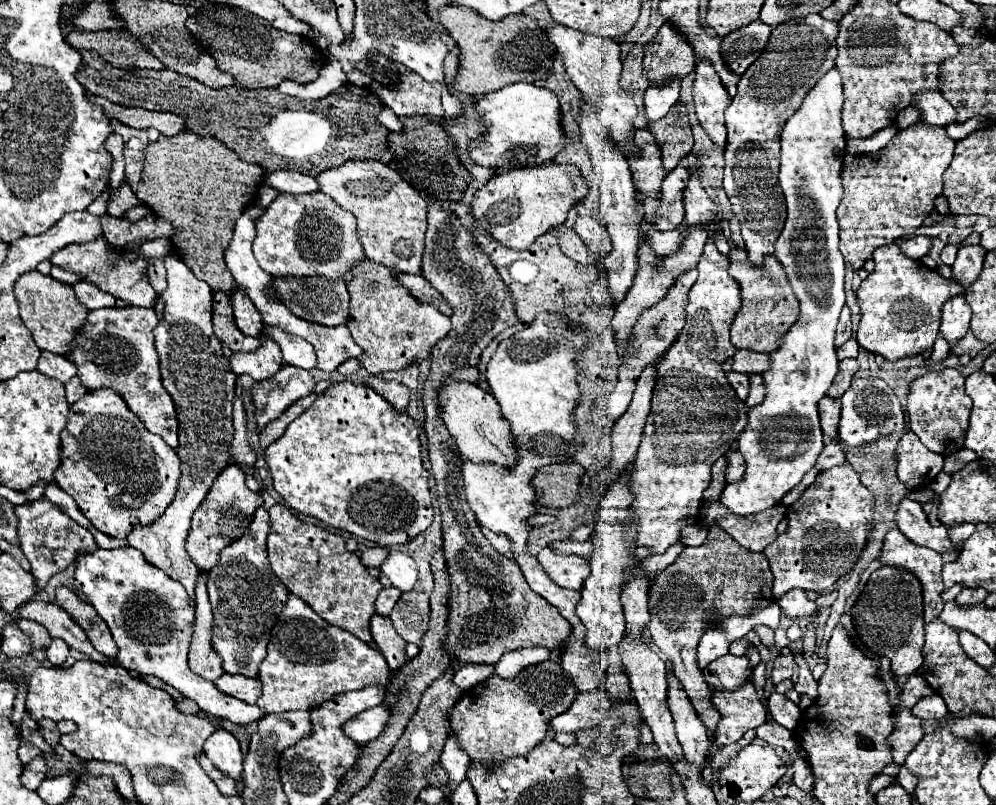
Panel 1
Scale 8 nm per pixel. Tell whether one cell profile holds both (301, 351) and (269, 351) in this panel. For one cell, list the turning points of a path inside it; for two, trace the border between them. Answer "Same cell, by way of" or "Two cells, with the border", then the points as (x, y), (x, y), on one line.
Two cells, with the border (264, 330), (267, 331), (267, 333), (271, 335), (271, 337), (275, 339), (275, 341), (280, 345), (283, 356), (283, 363)

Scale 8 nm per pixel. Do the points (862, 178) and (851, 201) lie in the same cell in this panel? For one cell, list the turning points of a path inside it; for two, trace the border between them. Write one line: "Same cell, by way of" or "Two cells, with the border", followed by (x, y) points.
Same cell, by way of (860, 193)

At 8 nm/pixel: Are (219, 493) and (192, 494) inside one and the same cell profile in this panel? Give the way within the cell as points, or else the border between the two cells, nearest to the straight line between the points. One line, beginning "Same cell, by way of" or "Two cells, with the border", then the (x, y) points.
Two cells, with the border (185, 548), (185, 541), (191, 528), (191, 519), (195, 514), (196, 508), (204, 501), (216, 476), (229, 463)

